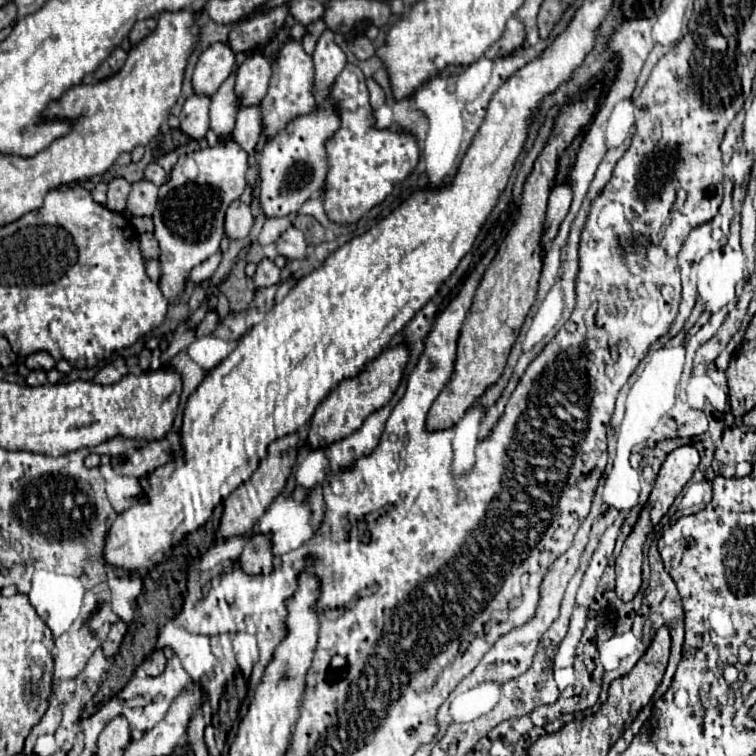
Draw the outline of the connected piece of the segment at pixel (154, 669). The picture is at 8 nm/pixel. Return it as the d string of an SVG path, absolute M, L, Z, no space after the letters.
M155 649L145 661L143 661L143 671L147 673L147 675L151 675L151 677L155 677L155 675L161 675L163 673L163 669L165 669L165 663L167 663L167 659L165 659L165 655L163 655L163 651L161 649Z

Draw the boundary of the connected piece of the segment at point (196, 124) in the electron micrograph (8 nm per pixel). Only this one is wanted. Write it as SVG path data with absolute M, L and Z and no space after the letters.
M191 95L183 105L179 121L185 135L201 141L209 129L209 97Z

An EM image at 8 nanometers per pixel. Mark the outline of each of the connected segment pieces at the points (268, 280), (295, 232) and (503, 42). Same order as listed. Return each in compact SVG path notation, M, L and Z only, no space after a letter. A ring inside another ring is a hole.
M261 259L257 263L257 271L253 275L253 283L255 287L269 287L269 285L275 285L279 281L279 267L269 261L269 259Z
M289 227L273 245L279 251L279 255L283 255L289 261L303 259L305 251L307 251L307 241L305 241L303 233L295 227Z
M511 17L507 21L507 29L503 33L503 37L489 49L491 55L495 57L503 57L509 55L515 47L519 47L525 41L525 27L521 25L521 21L517 21L517 17Z

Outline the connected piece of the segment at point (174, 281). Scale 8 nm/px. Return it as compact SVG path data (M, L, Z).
M229 139L225 145L219 143L215 147L181 155L167 181L159 187L159 201L153 213L155 239L161 249L161 277L157 285L169 305L181 299L191 269L219 251L225 211L229 203L239 199L247 187L245 171L247 153L233 139Z

